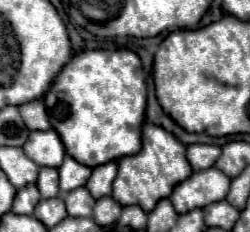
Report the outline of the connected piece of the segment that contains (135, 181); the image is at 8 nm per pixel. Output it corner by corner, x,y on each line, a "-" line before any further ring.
146,122
142,128
142,150
136,156
124,156
118,160
118,176
114,180
112,198
122,206
138,204
144,208
144,212
152,212
156,202
168,198
172,194
172,188
178,182
186,180
190,174
192,168
186,160
186,146
162,126

